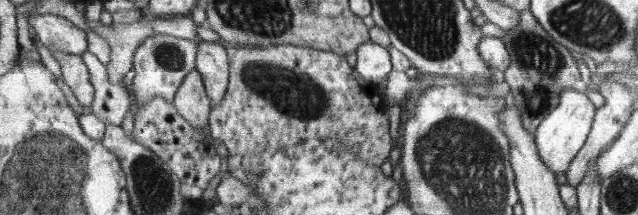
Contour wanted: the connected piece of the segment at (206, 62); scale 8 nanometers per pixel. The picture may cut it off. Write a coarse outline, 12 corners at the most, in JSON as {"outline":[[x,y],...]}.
{"outline":[[199,40],[196,69],[213,107],[226,99],[231,48]]}

